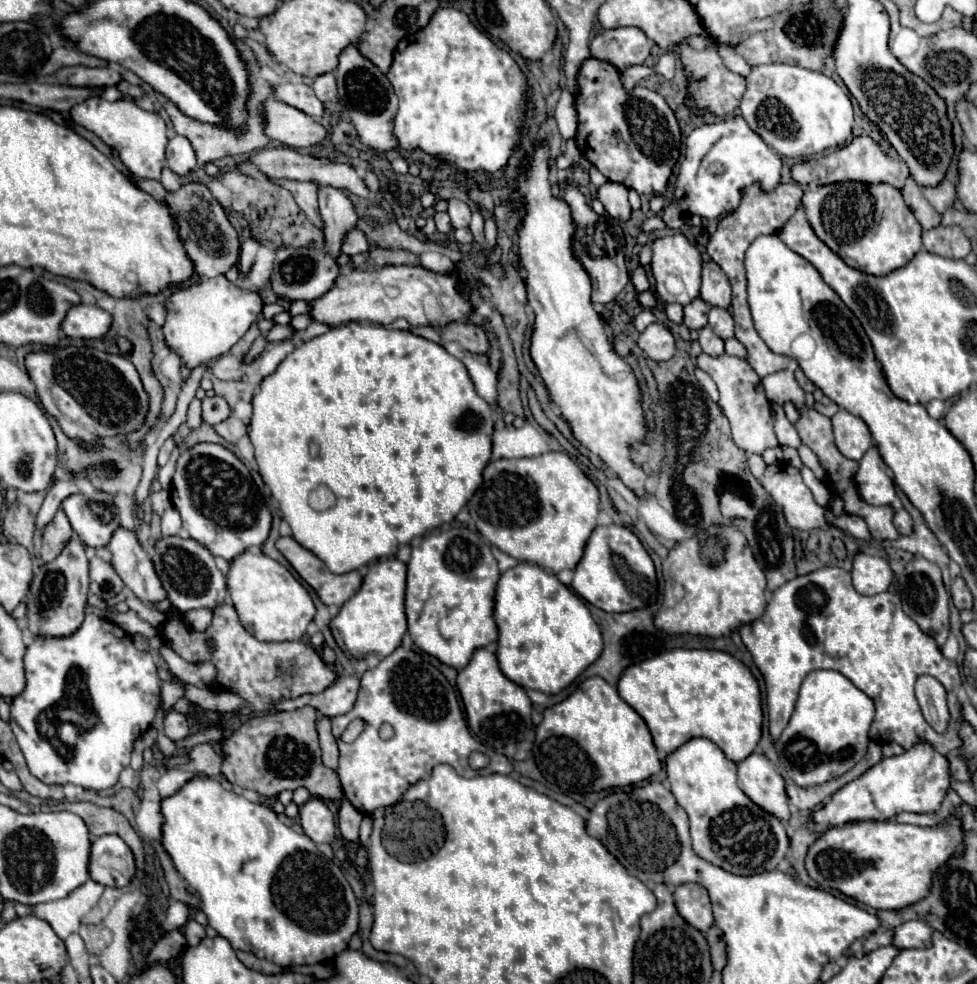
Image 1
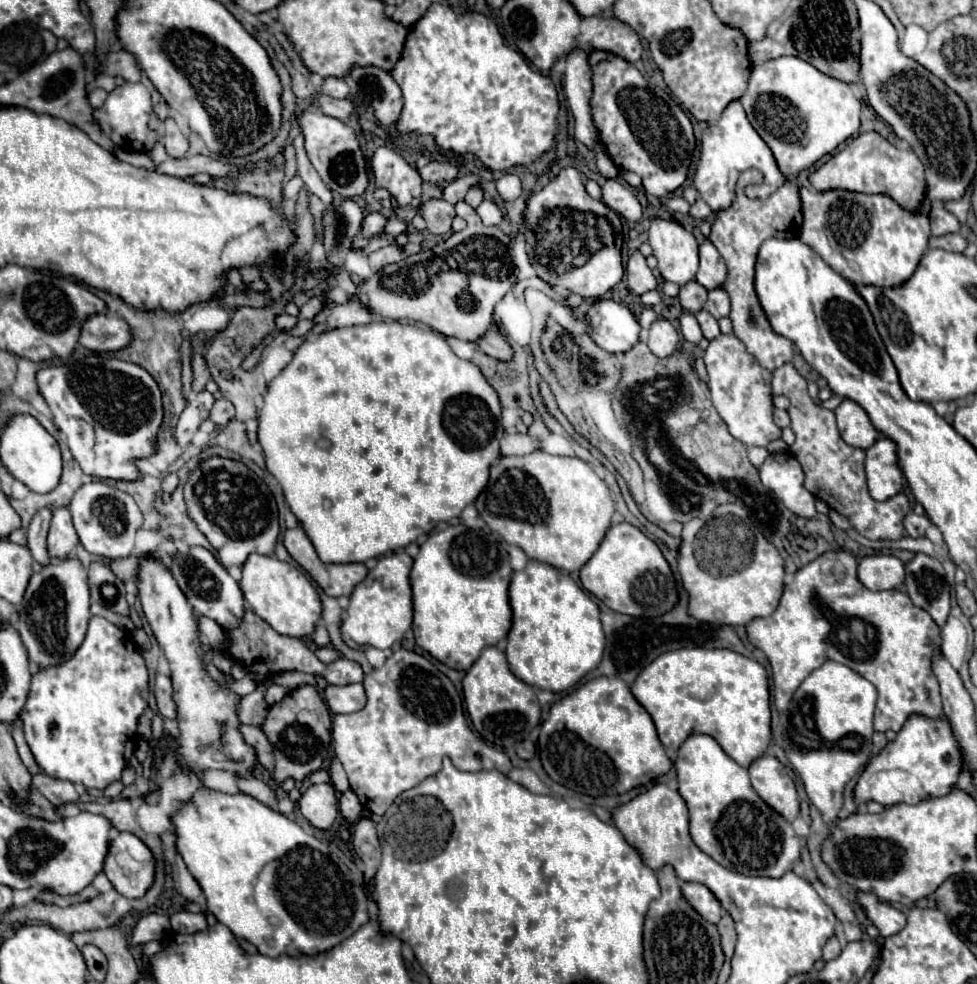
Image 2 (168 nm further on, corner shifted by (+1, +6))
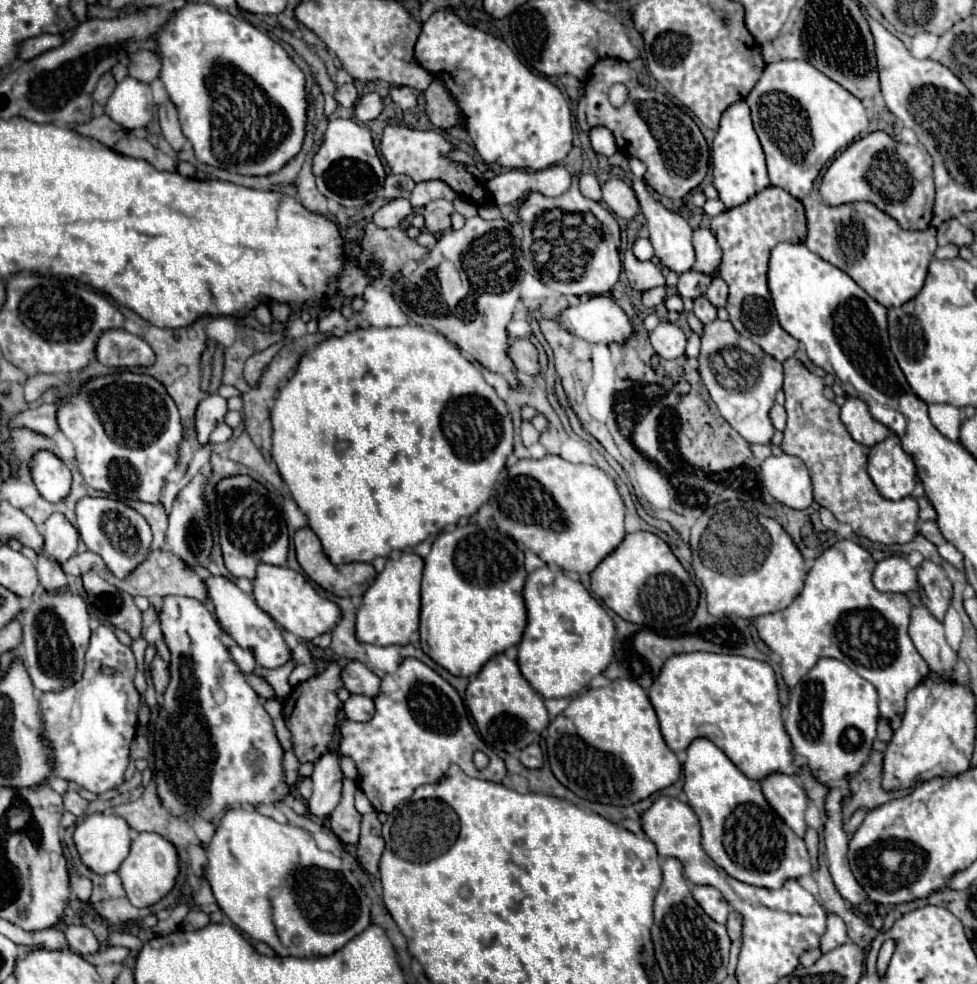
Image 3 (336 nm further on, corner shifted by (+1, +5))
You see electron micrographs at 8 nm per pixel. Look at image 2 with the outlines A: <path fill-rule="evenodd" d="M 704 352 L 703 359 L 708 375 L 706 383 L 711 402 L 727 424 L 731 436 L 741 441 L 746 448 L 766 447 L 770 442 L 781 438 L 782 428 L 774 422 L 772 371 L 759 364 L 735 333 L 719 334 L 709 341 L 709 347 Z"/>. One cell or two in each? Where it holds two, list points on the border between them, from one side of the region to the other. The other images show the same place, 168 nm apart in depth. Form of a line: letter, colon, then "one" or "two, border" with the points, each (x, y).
A: one

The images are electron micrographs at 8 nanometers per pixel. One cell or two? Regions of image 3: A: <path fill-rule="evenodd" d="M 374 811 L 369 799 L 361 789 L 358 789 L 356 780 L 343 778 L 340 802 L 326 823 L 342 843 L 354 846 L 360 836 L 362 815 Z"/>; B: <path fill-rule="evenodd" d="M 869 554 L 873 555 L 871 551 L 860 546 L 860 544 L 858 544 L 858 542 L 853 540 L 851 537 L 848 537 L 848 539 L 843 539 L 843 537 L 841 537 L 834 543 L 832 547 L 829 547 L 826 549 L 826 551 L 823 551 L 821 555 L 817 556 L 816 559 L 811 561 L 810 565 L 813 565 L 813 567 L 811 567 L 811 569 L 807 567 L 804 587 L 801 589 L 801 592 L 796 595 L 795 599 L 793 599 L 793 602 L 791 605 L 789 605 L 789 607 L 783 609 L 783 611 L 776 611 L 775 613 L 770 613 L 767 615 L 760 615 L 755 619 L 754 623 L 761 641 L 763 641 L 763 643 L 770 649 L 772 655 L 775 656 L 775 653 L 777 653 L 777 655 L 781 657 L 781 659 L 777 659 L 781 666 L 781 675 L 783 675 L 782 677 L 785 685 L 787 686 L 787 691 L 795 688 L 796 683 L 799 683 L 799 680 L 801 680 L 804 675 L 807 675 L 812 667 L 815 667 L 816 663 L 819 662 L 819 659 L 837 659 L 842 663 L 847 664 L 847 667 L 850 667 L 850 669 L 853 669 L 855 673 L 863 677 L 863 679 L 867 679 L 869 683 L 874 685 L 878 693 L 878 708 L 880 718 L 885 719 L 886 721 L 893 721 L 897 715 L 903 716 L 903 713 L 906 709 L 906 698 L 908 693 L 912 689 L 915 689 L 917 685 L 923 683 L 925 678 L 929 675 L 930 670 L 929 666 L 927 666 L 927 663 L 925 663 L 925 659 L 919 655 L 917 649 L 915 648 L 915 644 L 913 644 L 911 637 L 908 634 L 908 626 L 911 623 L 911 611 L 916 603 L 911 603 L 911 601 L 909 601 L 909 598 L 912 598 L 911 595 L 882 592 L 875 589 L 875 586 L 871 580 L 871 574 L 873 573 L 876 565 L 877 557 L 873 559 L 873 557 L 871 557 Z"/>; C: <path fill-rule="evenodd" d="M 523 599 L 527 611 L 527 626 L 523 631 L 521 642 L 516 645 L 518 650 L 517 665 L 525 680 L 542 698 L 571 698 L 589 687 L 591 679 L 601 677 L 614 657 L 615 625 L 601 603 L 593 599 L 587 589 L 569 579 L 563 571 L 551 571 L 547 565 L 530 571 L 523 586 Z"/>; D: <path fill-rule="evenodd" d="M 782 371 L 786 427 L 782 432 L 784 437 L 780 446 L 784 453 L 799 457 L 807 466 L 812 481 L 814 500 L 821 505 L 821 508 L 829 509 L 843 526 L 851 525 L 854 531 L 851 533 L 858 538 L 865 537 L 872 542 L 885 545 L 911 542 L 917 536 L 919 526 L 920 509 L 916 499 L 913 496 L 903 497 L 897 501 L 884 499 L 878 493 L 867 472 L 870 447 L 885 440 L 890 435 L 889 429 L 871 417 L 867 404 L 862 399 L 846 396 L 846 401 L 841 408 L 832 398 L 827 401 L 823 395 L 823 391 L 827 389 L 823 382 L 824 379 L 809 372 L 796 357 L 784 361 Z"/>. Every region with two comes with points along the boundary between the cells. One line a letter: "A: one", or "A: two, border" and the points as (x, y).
A: two, border (358, 789), (353, 795), (353, 804), (361, 816)
B: one
C: one
D: two, border (840, 408), (839, 418), (846, 431), (855, 440), (869, 447)

